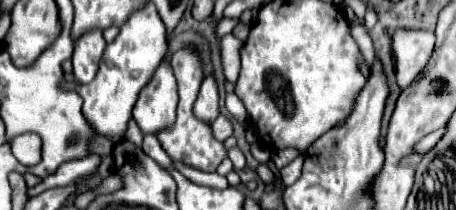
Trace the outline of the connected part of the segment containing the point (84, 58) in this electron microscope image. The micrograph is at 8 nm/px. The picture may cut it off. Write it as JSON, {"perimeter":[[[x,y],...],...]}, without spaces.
{"perimeter":[[[98,28],[88,30],[74,40],[72,64],[74,64],[74,76],[80,80],[80,84],[88,84],[96,76],[96,66],[100,62],[104,46],[106,42],[102,38],[102,30]]]}

